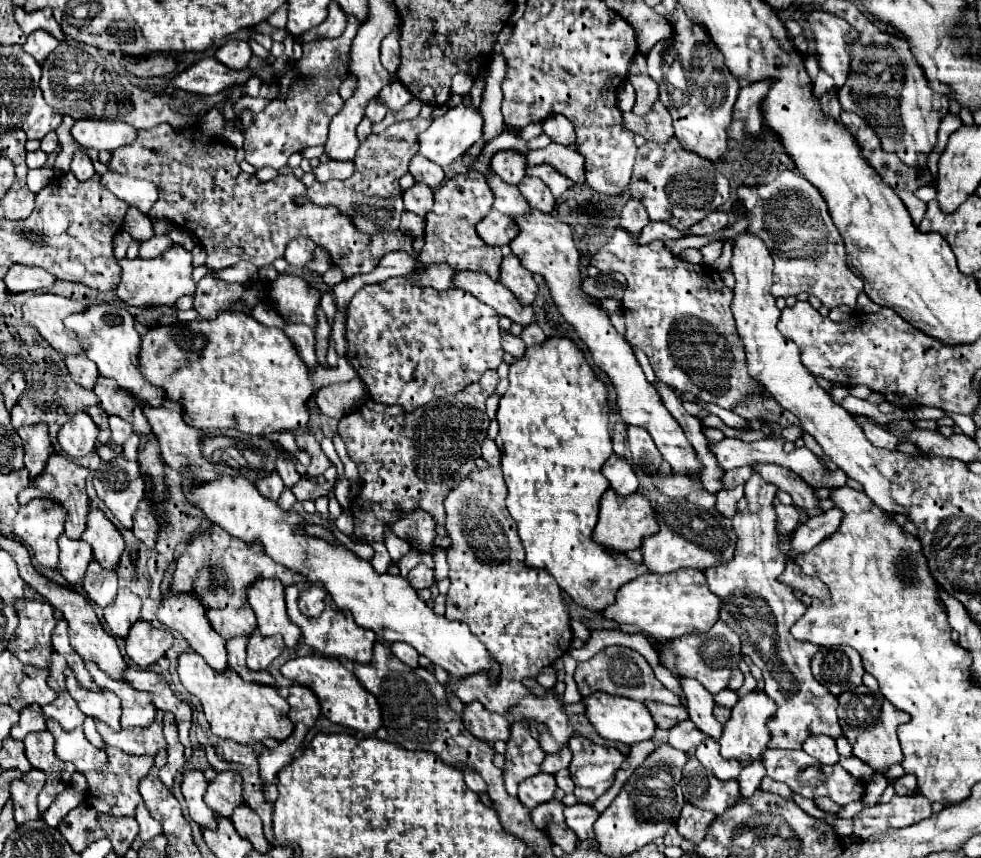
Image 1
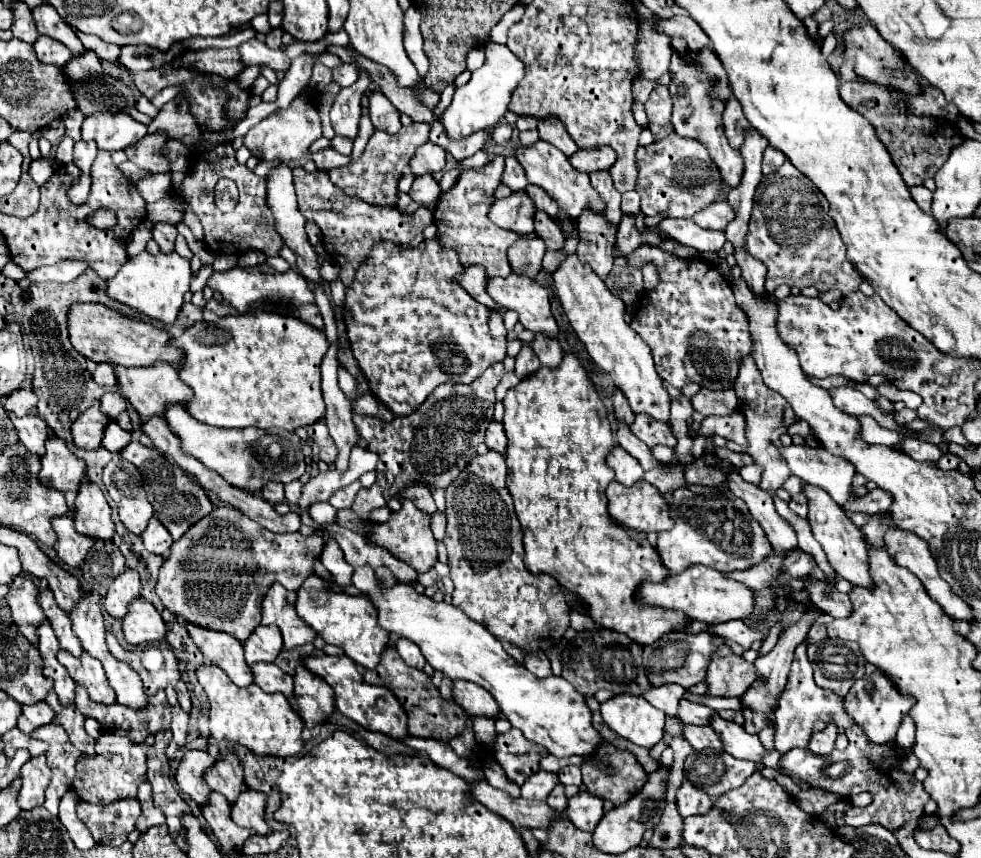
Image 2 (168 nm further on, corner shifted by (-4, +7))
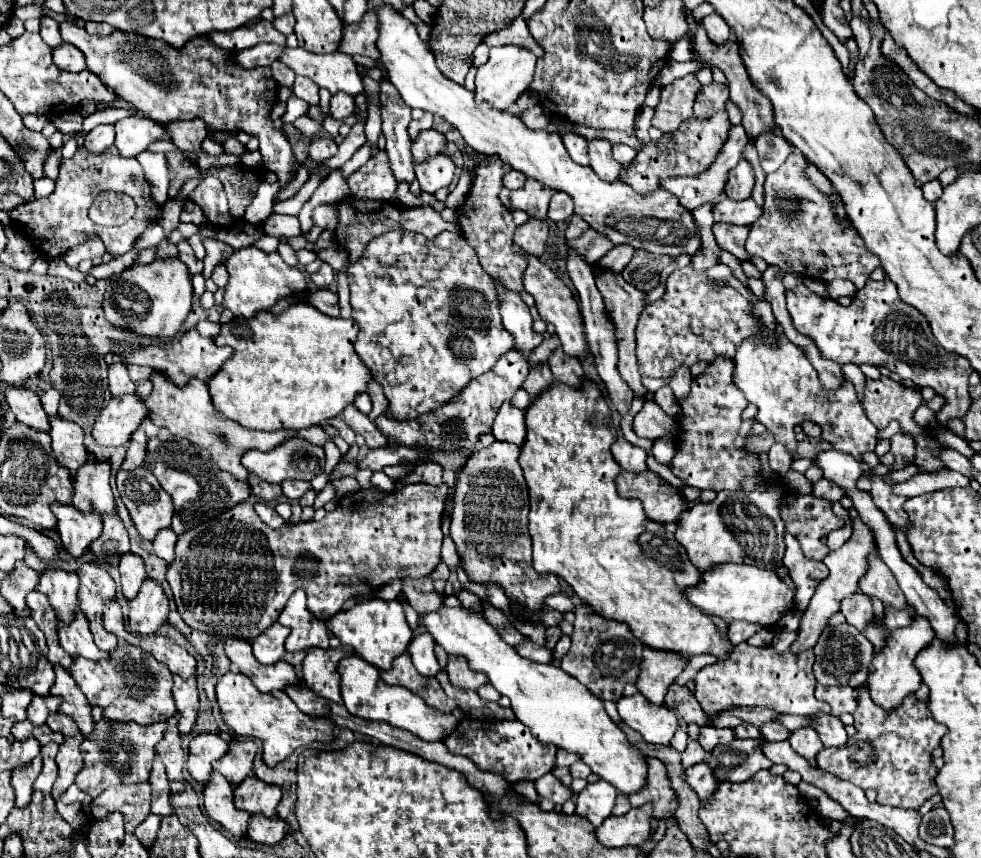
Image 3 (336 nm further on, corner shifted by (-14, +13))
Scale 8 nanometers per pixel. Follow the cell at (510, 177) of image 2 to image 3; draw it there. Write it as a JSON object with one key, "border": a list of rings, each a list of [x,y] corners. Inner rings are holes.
{"border":[[[511,170],[511,172],[507,172],[505,176],[503,176],[503,186],[507,188],[507,190],[517,190],[517,188],[521,188],[523,184],[525,184],[525,176],[523,176],[523,172],[515,172],[515,170]]]}

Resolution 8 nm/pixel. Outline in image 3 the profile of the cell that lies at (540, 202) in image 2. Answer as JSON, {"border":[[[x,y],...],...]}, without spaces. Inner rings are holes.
{"border":[[[555,192],[549,204],[549,220],[563,222],[569,220],[571,216],[573,216],[573,200],[563,192]]]}

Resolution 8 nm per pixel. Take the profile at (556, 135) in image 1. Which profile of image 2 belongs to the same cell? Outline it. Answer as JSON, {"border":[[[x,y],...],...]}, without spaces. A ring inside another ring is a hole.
{"border":[[[557,118],[539,120],[537,130],[539,130],[541,140],[557,146],[563,154],[571,156],[577,150],[577,144],[573,142],[573,138],[569,138],[569,132],[565,130],[565,126],[561,126],[561,122],[557,122]]]}

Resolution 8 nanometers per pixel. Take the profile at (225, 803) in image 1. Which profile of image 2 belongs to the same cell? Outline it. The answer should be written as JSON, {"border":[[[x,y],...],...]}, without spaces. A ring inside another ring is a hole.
{"border":[[[221,758],[205,772],[205,782],[213,792],[219,792],[227,802],[235,802],[243,792],[243,768],[237,758]]]}

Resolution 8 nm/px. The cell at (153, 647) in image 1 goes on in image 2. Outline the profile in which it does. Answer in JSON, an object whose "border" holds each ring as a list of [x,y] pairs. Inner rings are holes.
{"border":[[[137,598],[129,604],[129,612],[123,620],[125,640],[133,646],[159,642],[167,634],[167,626],[151,602]]]}

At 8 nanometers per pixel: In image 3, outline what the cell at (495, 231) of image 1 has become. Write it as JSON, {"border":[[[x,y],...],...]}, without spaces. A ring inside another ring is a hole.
{"border":[[[527,178],[519,190],[511,192],[511,204],[513,204],[513,210],[523,210],[535,218],[547,218],[549,200],[553,194],[555,190],[539,184],[537,180]]]}

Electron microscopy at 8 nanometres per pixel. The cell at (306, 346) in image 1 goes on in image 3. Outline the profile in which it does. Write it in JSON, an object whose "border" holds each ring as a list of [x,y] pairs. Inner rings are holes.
{"border":[[[323,288],[317,290],[309,296],[309,304],[313,304],[319,312],[327,314],[327,316],[339,316],[339,302],[337,302],[337,294]]]}

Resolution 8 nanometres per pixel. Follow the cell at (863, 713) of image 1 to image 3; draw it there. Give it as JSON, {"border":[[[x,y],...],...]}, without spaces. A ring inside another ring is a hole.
{"border":[[[915,614],[915,622],[887,636],[883,650],[879,654],[875,652],[875,660],[871,662],[871,674],[867,678],[867,686],[875,704],[879,704],[883,710],[895,710],[907,694],[917,692],[921,684],[921,674],[913,662],[915,662],[915,656],[923,648],[927,648],[933,638],[935,638],[935,632],[931,624],[927,624],[927,620],[923,620],[923,616],[917,616],[917,614]]]}

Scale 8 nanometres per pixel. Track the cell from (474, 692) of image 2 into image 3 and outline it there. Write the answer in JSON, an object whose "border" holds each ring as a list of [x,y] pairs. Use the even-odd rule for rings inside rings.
{"border":[[[449,656],[445,672],[449,674],[451,684],[463,690],[477,690],[479,686],[487,684],[487,676],[479,676],[479,672],[471,672],[471,668],[467,668],[467,660],[459,660],[459,656]]]}

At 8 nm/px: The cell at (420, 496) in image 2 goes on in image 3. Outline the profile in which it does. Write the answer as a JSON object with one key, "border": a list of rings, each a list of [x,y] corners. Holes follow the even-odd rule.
{"border":[[[427,462],[427,464],[419,464],[419,468],[415,468],[413,476],[407,478],[407,482],[427,482],[427,484],[433,484],[433,486],[439,486],[443,480],[441,480],[441,472],[443,468],[433,464],[433,462]]]}

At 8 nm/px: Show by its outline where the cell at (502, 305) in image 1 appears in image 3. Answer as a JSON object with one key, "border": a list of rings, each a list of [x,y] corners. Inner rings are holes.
{"border":[[[530,256],[527,262],[528,266],[525,270],[525,278],[523,278],[525,292],[529,292],[535,298],[539,316],[555,326],[563,352],[583,360],[583,356],[587,356],[587,340],[585,340],[585,332],[583,332],[583,318],[579,316],[579,306],[577,306],[573,292],[555,276],[555,272],[547,264],[543,264],[538,258]]]}

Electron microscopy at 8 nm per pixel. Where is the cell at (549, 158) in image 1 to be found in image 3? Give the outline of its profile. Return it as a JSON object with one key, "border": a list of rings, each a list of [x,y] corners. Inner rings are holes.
{"border":[[[615,144],[615,146],[613,146],[613,158],[615,158],[619,164],[629,164],[635,156],[637,156],[637,150],[633,150],[633,148],[629,148],[629,146],[623,146],[623,144]]]}

